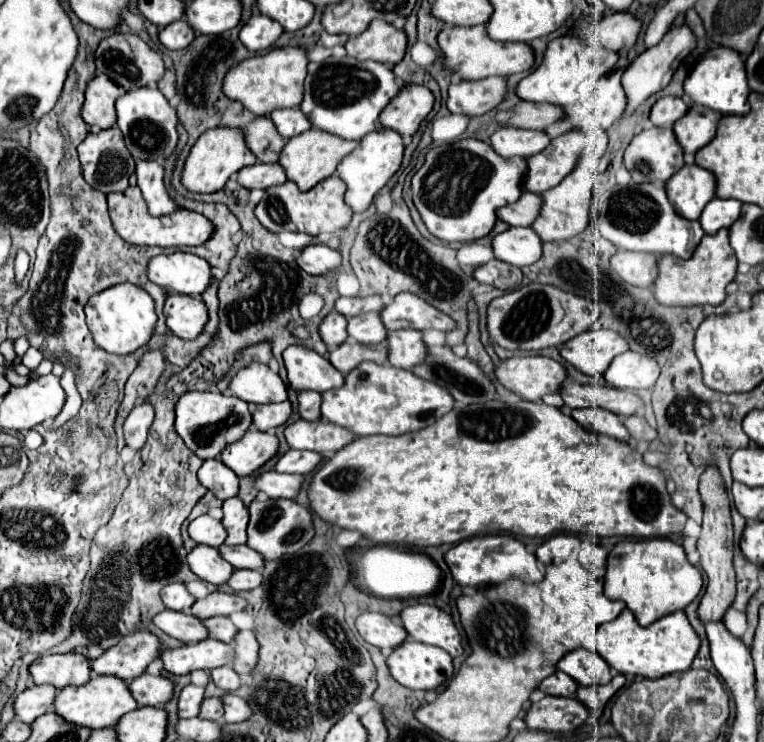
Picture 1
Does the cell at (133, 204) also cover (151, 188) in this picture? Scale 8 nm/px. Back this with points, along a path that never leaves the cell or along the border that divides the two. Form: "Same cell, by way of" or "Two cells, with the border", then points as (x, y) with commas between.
Two cells, with the border (137, 185), (140, 187), (150, 216), (165, 216), (177, 211), (179, 207)

